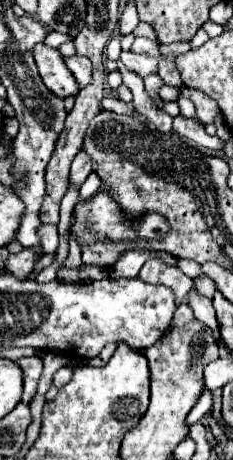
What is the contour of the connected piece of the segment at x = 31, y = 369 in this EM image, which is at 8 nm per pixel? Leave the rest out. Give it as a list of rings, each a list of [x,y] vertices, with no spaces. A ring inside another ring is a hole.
[[[32,356],[32,358],[20,358],[16,362],[22,372],[24,372],[24,394],[22,394],[22,402],[28,404],[32,400],[32,396],[36,394],[36,386],[42,374],[42,358]]]

